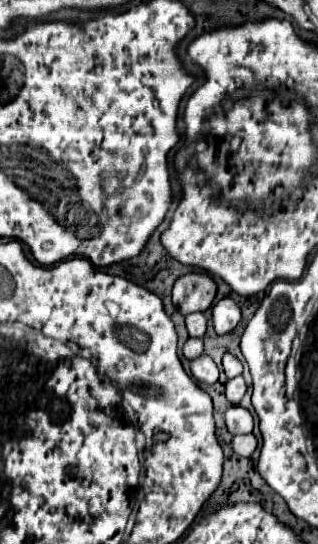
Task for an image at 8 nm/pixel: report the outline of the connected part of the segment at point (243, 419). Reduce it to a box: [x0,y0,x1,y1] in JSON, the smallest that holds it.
[225,406,253,434]

